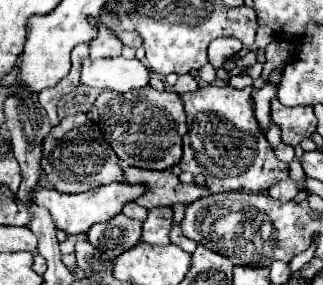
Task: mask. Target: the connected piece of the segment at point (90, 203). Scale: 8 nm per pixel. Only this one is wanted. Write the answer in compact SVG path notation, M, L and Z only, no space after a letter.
M107 184L107 186L99 186L93 188L89 192L83 194L61 194L57 190L47 190L47 188L39 188L33 194L33 202L47 208L53 216L53 222L59 230L65 230L67 234L83 234L87 232L93 224L97 222L109 222L109 218L121 214L123 206L127 202L133 202L135 198L143 196L143 186L135 186L135 184Z

